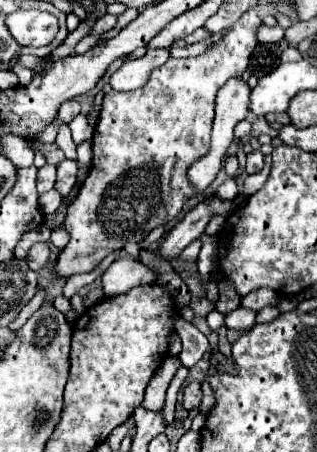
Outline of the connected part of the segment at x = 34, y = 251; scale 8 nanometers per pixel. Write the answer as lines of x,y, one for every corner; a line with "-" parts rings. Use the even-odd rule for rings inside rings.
35,243
29,249
25,261
27,261
29,269
33,269
33,271
39,271
41,267
45,267
49,261
49,245
47,243

